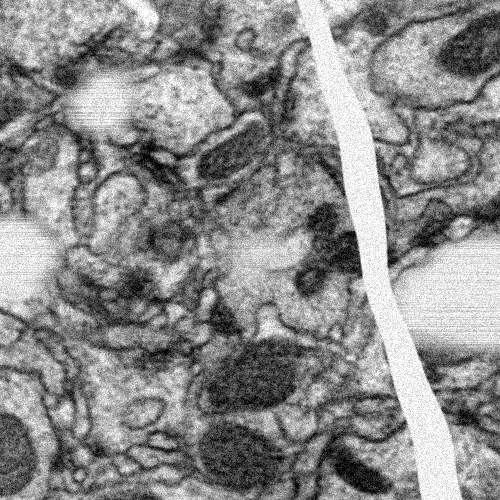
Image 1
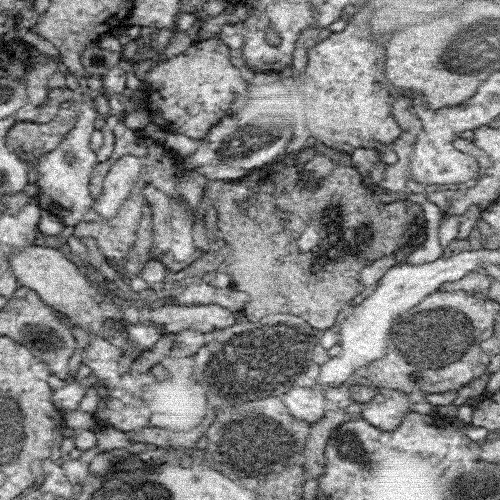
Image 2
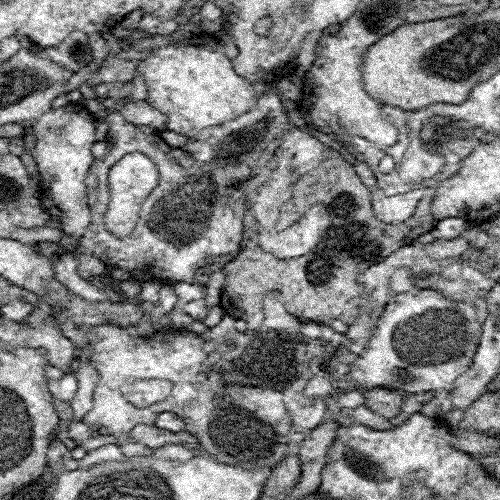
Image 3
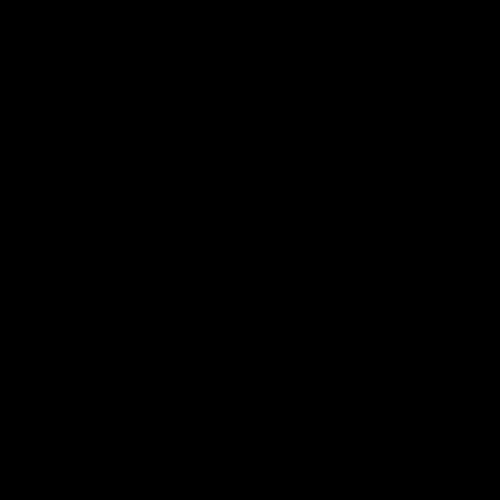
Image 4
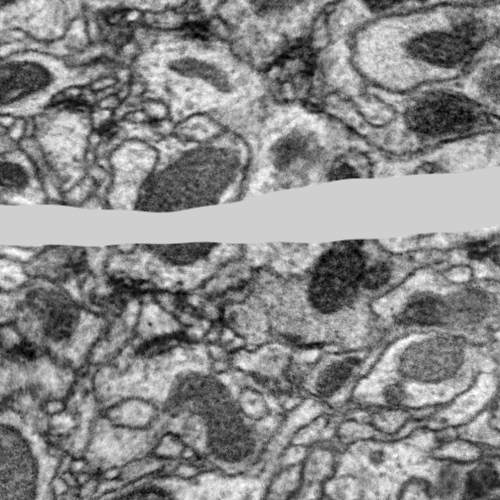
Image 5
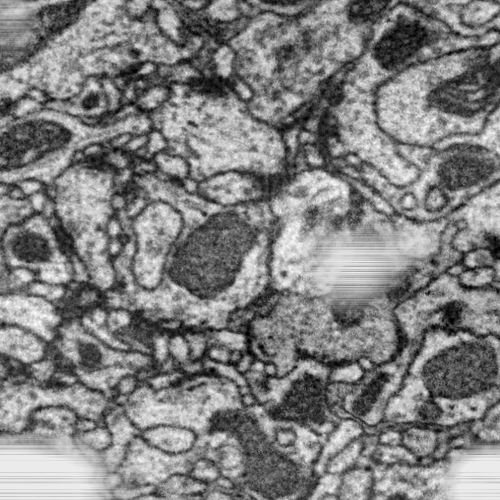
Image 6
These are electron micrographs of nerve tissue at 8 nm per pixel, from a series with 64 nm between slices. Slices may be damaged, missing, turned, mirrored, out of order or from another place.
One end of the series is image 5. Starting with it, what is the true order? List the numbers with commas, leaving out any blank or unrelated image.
5, 6, 3, 1, 2

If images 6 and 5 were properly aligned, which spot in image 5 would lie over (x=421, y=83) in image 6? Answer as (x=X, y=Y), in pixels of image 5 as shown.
(x=405, y=31)

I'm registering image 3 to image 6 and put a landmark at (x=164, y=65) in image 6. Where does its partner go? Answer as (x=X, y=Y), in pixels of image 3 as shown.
(x=150, y=16)

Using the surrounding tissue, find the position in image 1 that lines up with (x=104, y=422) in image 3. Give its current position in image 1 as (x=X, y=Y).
(x=102, y=443)

